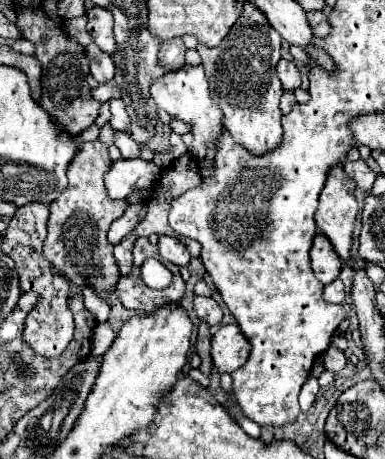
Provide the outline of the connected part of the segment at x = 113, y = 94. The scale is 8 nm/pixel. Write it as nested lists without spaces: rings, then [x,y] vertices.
[[[101,82],[97,88],[93,88],[93,98],[97,98],[99,102],[107,102],[111,98],[119,98],[121,96],[121,90],[117,86],[117,82]]]

